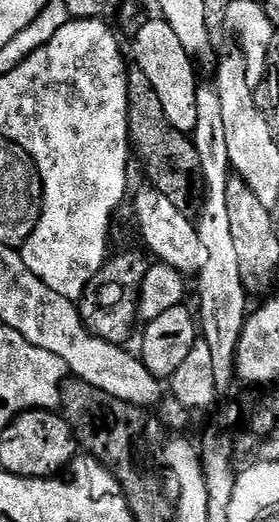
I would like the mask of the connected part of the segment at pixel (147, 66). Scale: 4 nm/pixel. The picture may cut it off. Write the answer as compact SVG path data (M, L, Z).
M144 23L136 35L136 40L132 43L132 51L136 54L134 63L146 73L146 77L150 79L150 85L154 87L155 93L158 93L164 115L169 119L170 125L185 133L195 132L198 119L196 108L198 80L192 69L194 60L182 45L182 41L178 41L178 33L174 33L174 29L167 26L159 31L154 24Z

